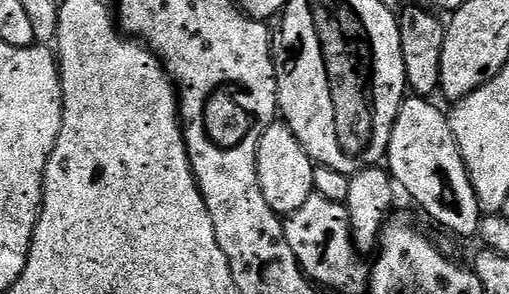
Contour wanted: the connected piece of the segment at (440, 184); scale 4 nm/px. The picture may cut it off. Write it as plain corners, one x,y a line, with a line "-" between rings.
409,95
398,110
398,118
394,122
394,130
390,134
390,146
386,157
386,168
393,181
408,191
408,196
433,220
460,236
475,237
480,230
482,209
478,202
478,194
472,185
466,162
460,153
458,142
454,138
451,119
431,99

